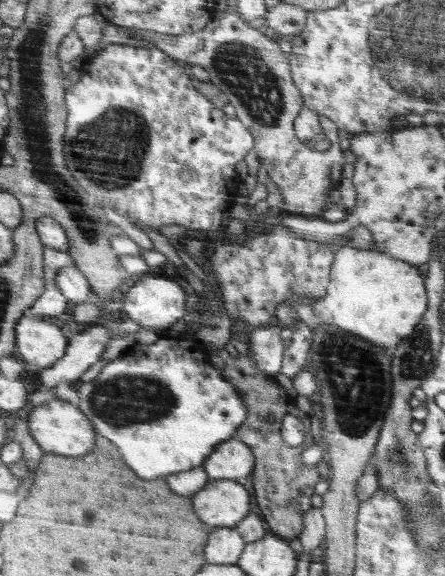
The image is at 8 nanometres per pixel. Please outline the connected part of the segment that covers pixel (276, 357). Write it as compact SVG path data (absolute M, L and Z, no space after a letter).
M277 323L264 329L257 329L250 332L249 349L252 353L250 356L254 364L260 371L275 376L283 363L284 340L280 332L283 328Z

